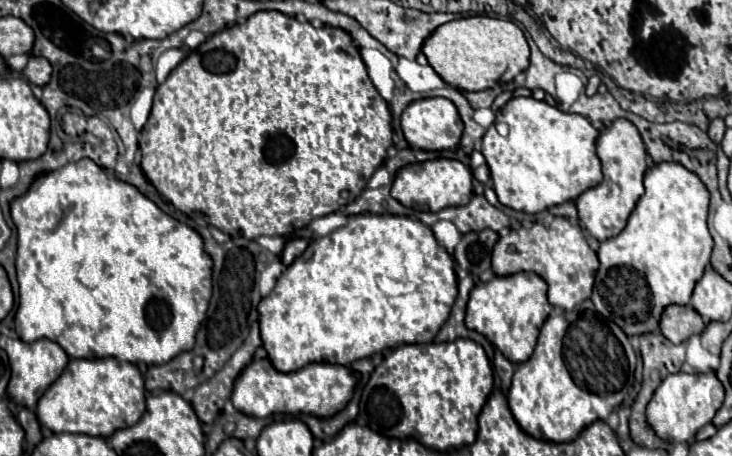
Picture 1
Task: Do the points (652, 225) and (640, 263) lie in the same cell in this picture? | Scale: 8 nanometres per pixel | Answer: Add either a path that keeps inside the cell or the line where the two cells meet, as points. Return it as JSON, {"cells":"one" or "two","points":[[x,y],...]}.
{"cells":"one","points":[[642,246]]}

